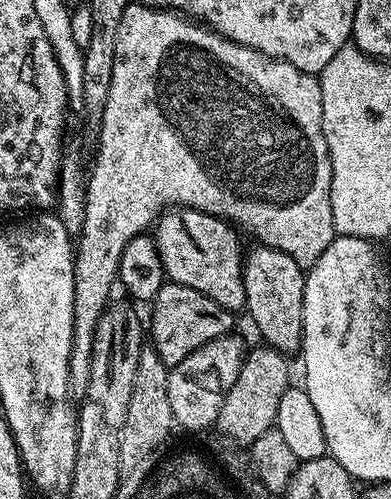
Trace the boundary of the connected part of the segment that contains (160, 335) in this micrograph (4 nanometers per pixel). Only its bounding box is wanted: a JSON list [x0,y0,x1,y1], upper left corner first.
[148,282,236,366]

